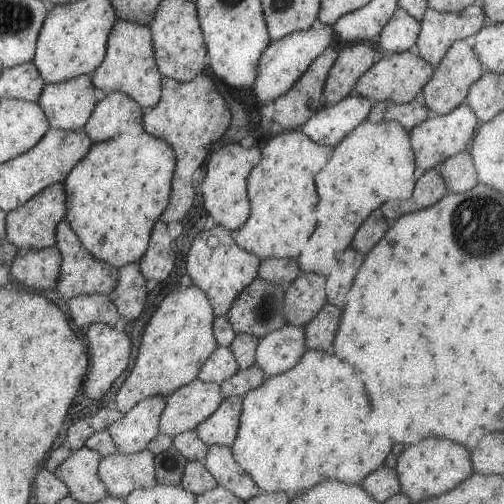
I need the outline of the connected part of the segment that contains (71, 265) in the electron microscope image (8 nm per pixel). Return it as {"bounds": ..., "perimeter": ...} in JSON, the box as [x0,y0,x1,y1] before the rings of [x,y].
{"bounds":[57,218,118,302],"perimeter":[[[67,218],[58,224],[57,247],[64,256],[62,275],[60,276],[57,292],[66,302],[69,299],[86,294],[108,295],[117,286],[118,269],[114,265],[97,260],[90,252],[87,252],[87,247],[82,243],[78,232],[75,232]]]}

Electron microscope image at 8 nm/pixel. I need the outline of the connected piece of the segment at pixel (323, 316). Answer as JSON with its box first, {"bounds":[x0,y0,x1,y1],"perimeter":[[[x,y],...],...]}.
{"bounds":[303,303,341,354],"perimeter":[[[325,303],[317,314],[303,327],[307,349],[331,354],[333,336],[340,321],[341,309]]]}

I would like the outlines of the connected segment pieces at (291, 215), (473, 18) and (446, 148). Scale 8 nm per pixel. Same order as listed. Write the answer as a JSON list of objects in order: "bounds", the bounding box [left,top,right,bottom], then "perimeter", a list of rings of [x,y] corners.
[{"bounds":[233,129,331,260],"perimeter":[[[299,129],[267,140],[261,149],[259,162],[251,168],[246,178],[250,213],[245,224],[233,234],[235,244],[258,256],[260,260],[271,257],[299,260],[299,252],[303,252],[303,244],[307,244],[307,236],[311,236],[311,228],[315,228],[315,204],[319,204],[319,192],[315,192],[315,176],[327,168],[327,160],[331,160],[331,147],[313,142]]]},{"bounds":[416,4,487,67],"perimeter":[[[472,4],[454,13],[427,8],[420,20],[420,31],[416,38],[417,54],[435,67],[452,42],[479,32],[487,23],[483,9]]]},{"bounds":[408,102,477,170],"perimeter":[[[462,102],[446,115],[435,115],[413,128],[410,128],[408,135],[410,145],[414,154],[414,163],[421,170],[437,169],[446,158],[468,149],[469,144],[475,134],[475,124],[477,124],[475,113],[469,105]]]}]

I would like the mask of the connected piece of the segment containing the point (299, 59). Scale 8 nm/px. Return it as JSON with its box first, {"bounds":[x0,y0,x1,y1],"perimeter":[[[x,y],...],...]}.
{"bounds":[252,25,333,105],"perimeter":[[[324,25],[318,30],[309,28],[306,31],[289,33],[276,41],[270,40],[259,57],[256,77],[252,84],[255,102],[263,105],[273,102],[278,96],[283,96],[307,70],[311,61],[331,44],[333,31],[331,27]]]}

